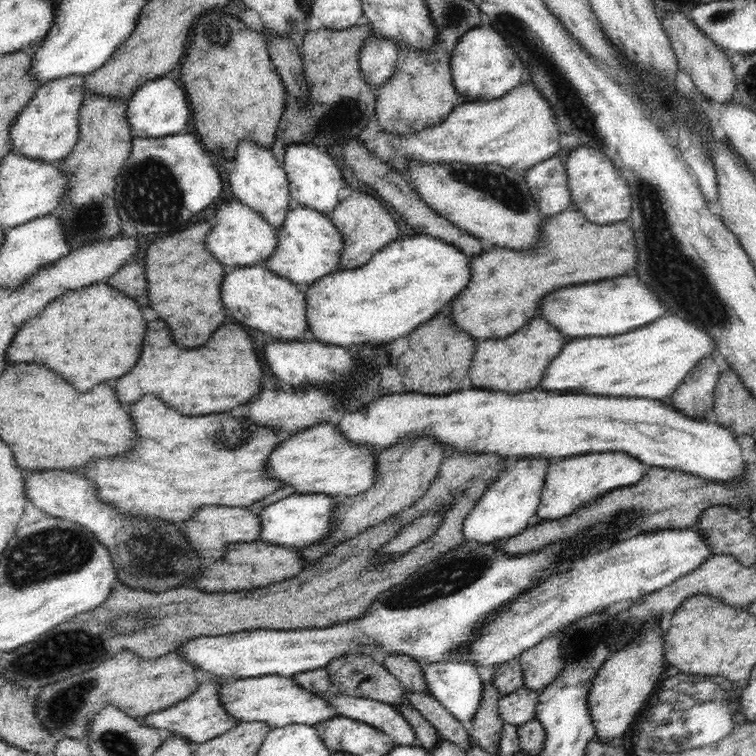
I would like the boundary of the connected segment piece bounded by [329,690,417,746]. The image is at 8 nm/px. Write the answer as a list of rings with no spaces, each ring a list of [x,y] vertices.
[[[334,690],[329,692],[330,704],[333,704],[337,717],[356,719],[385,732],[397,746],[413,746],[416,744],[412,727],[402,717],[402,712],[395,706],[370,698],[352,697]]]

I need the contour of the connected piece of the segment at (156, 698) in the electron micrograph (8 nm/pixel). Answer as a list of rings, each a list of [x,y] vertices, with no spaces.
[[[123,651],[109,657],[100,665],[93,665],[91,670],[83,674],[76,674],[66,680],[60,680],[56,684],[44,686],[38,692],[38,719],[49,725],[49,730],[52,730],[52,735],[56,740],[73,738],[84,741],[88,730],[90,730],[92,719],[107,705],[113,705],[118,711],[126,713],[132,719],[144,718],[152,712],[165,710],[167,707],[174,706],[176,702],[188,698],[200,685],[196,680],[197,671],[198,667],[188,663],[186,658],[176,652],[158,658],[140,658],[132,651]]]

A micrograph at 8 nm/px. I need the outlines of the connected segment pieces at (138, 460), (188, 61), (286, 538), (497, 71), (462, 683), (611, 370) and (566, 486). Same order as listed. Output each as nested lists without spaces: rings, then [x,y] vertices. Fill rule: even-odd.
[[[146,394],[138,402],[130,406],[132,420],[138,428],[140,442],[132,448],[132,454],[124,454],[122,458],[104,458],[96,460],[90,466],[82,470],[82,476],[94,484],[95,496],[102,504],[112,505],[122,513],[122,516],[134,517],[140,520],[142,517],[150,519],[172,520],[182,523],[194,514],[194,510],[200,510],[204,506],[229,506],[232,508],[246,508],[254,502],[258,502],[276,490],[283,487],[282,481],[274,480],[274,477],[266,476],[262,472],[266,466],[266,460],[270,452],[281,444],[281,439],[274,429],[264,426],[250,426],[250,422],[244,420],[244,424],[228,416],[226,418],[226,444],[210,440],[210,434],[216,434],[220,430],[220,420],[216,418],[190,418],[184,414],[178,414],[176,410],[170,410],[160,398]]]
[[[222,12],[205,14],[194,28],[188,54],[182,62],[182,82],[204,148],[226,160],[235,158],[242,140],[272,148],[282,110],[286,108],[287,90],[272,66],[264,34],[250,32],[234,16]]]
[[[294,493],[282,498],[261,510],[259,515],[262,530],[259,531],[259,540],[271,545],[293,547],[310,546],[319,539],[326,538],[330,531],[330,524],[334,522],[334,506],[338,506],[339,498],[325,494]]]
[[[489,24],[469,30],[461,36],[450,57],[455,89],[466,101],[489,101],[500,98],[527,77],[525,64],[502,35]]]
[[[460,661],[438,662],[437,665],[423,665],[422,673],[426,675],[429,694],[460,723],[469,725],[485,689],[476,668]]]
[[[664,316],[618,336],[568,339],[546,366],[538,388],[661,401],[671,398],[686,374],[710,354],[716,355],[716,346],[706,331],[684,322],[680,316]]]
[[[623,452],[588,453],[553,460],[548,466],[534,524],[542,521],[560,521],[574,509],[597,500],[606,493],[632,486],[644,476],[644,466],[637,458]]]

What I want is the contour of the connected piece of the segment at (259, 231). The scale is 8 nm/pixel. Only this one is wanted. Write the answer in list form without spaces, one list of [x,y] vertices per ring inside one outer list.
[[[239,200],[220,204],[216,210],[214,230],[206,238],[206,248],[226,269],[233,266],[263,266],[264,260],[278,246],[276,230],[264,218]]]

